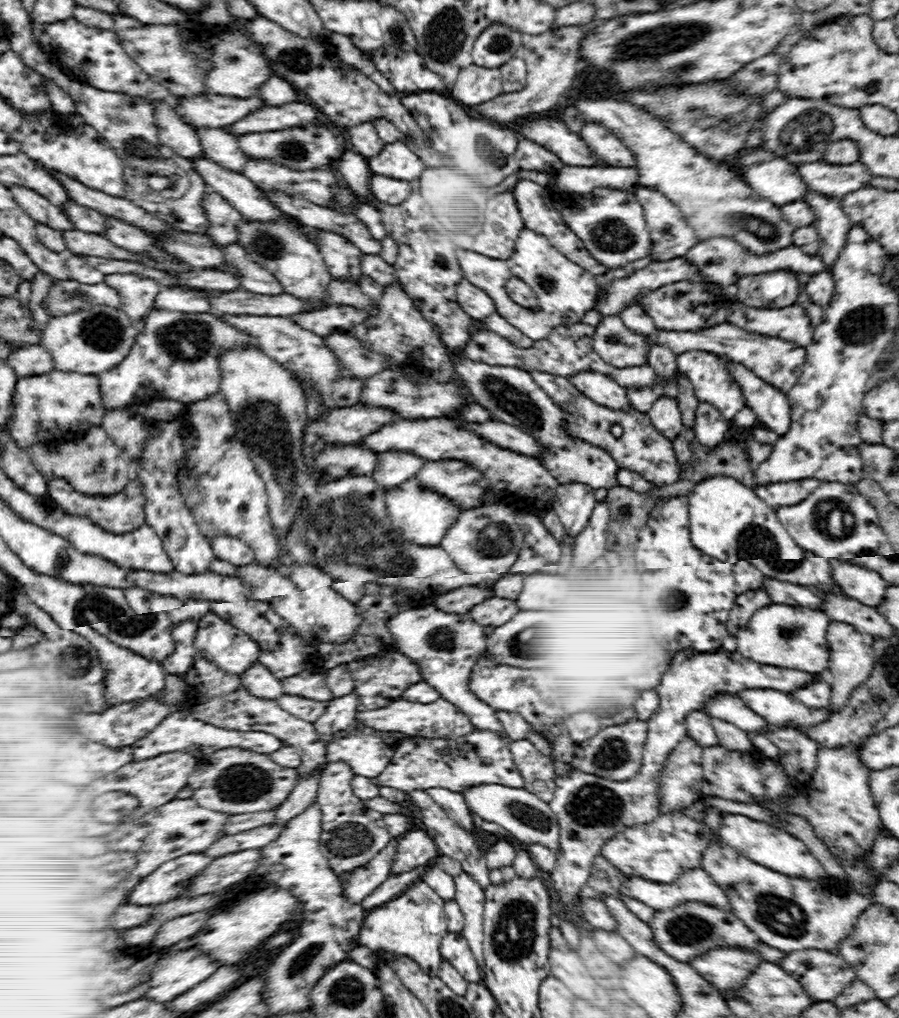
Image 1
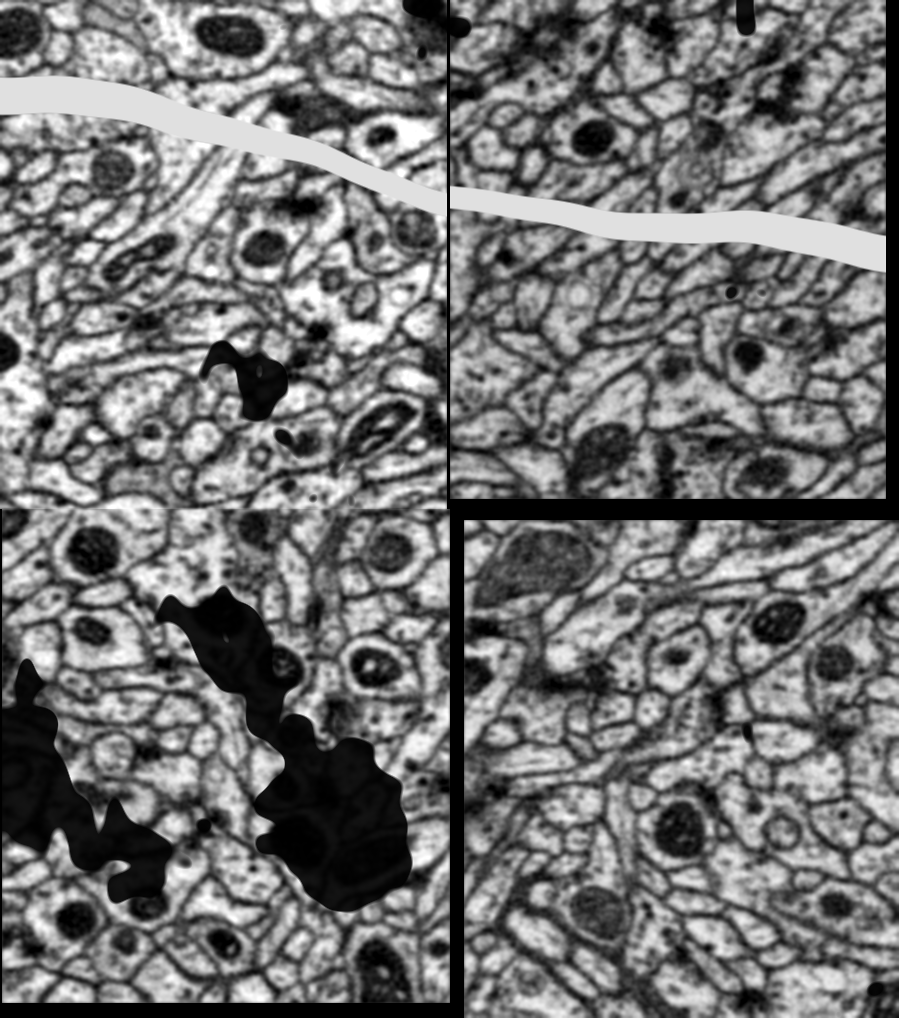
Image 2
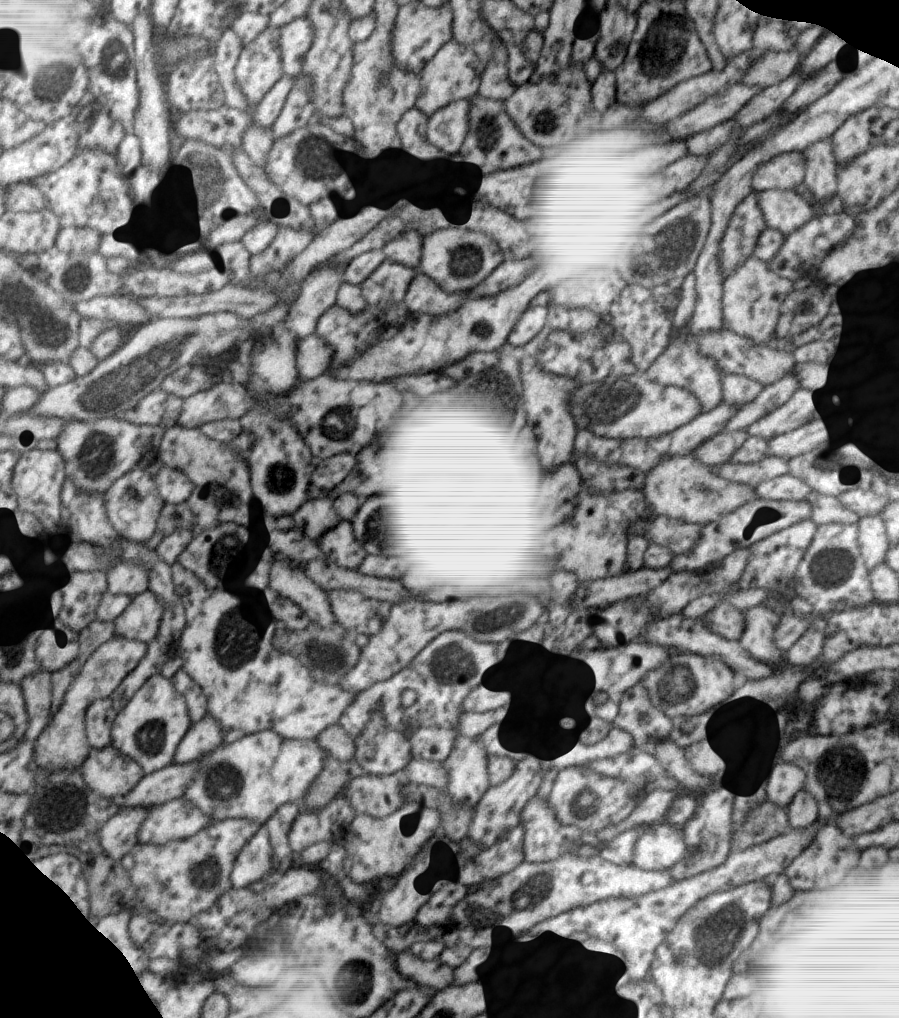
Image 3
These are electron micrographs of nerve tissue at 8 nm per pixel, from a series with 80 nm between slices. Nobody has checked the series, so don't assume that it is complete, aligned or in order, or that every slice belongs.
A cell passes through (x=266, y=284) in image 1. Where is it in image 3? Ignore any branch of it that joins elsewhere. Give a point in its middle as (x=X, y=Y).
(x=753, y=474)

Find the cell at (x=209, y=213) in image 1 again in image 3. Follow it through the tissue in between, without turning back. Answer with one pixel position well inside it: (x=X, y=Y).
(x=787, y=488)

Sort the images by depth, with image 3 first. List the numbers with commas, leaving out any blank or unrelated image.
3, 2, 1

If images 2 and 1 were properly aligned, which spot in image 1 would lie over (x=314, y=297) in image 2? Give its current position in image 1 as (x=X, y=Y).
(x=563, y=285)

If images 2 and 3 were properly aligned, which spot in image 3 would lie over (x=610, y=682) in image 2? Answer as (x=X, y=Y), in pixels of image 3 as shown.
(x=406, y=302)

